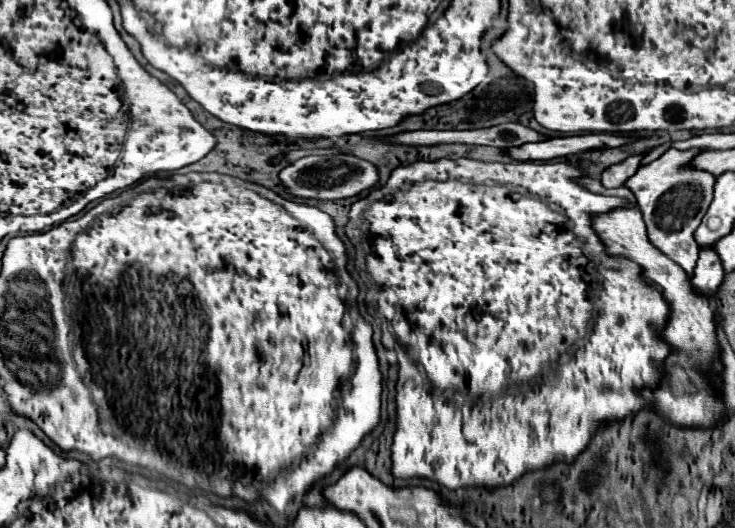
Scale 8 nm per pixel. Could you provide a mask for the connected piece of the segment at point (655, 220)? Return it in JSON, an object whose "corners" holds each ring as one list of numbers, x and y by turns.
{"corners":[[670,148,666,154,662,154,658,160,642,166,624,186,632,188,632,194,636,196,636,202,640,206,648,240,656,244,656,248,670,256,676,264,680,264,686,272,690,272,690,278,694,274,694,264,698,260,698,244,694,240,694,232,706,214,710,202,712,202,712,188,716,178,708,172,690,170,688,162,698,154,698,150,680,152]]}

